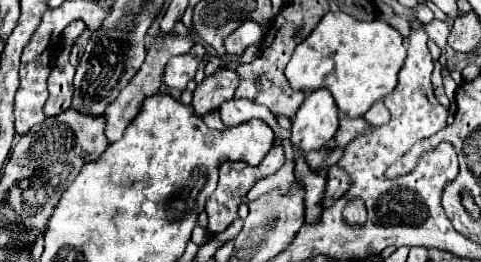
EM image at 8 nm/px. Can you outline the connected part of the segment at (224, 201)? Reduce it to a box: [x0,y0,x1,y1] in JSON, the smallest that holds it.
[206,146,284,234]

